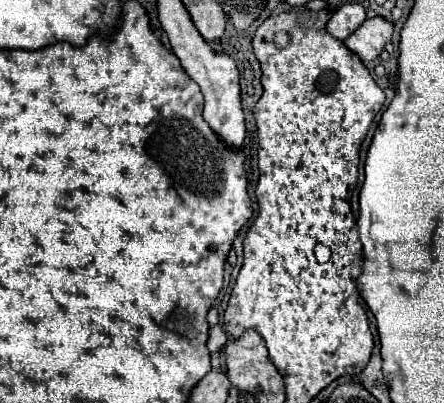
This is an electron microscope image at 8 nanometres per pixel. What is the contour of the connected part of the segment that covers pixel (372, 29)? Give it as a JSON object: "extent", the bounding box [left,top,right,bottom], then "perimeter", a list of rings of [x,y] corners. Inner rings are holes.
{"extent":[346,17,394,61],"perimeter":[[[374,17],[374,19],[366,19],[348,39],[346,39],[346,47],[356,53],[362,61],[372,61],[374,57],[380,55],[380,51],[384,49],[384,45],[390,41],[394,27],[386,27],[390,25],[390,21],[382,19],[382,17]]]}

